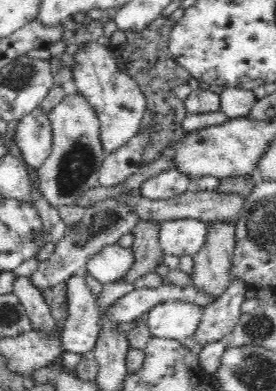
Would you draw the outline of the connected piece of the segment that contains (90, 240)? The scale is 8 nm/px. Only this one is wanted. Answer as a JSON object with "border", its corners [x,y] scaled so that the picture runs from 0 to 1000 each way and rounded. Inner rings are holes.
{"border":[[[420,506],[384,509],[312,529],[301,560],[257,578],[246,575],[232,609],[199,627],[199,637],[181,647],[174,662],[141,670],[141,683],[109,706],[109,719],[156,744],[221,721],[239,721],[246,711],[283,696],[308,698],[319,660],[341,655],[377,629],[428,621],[428,614],[449,601],[478,598],[500,565],[507,563],[493,545]]]}

